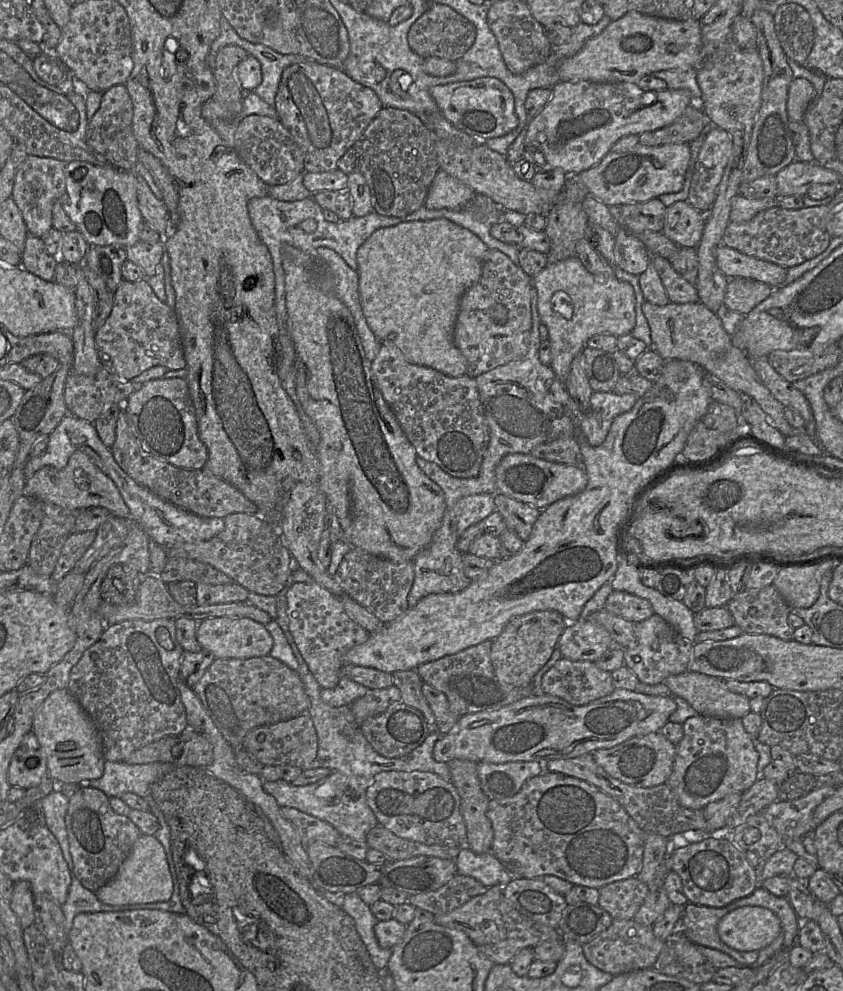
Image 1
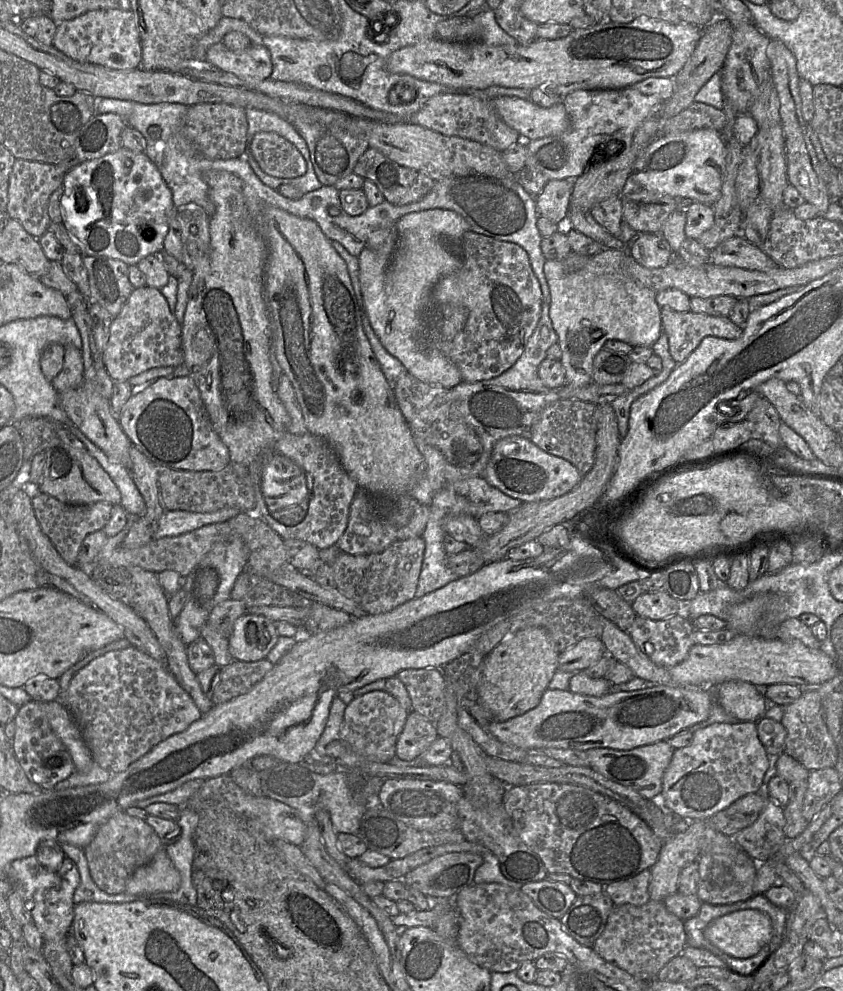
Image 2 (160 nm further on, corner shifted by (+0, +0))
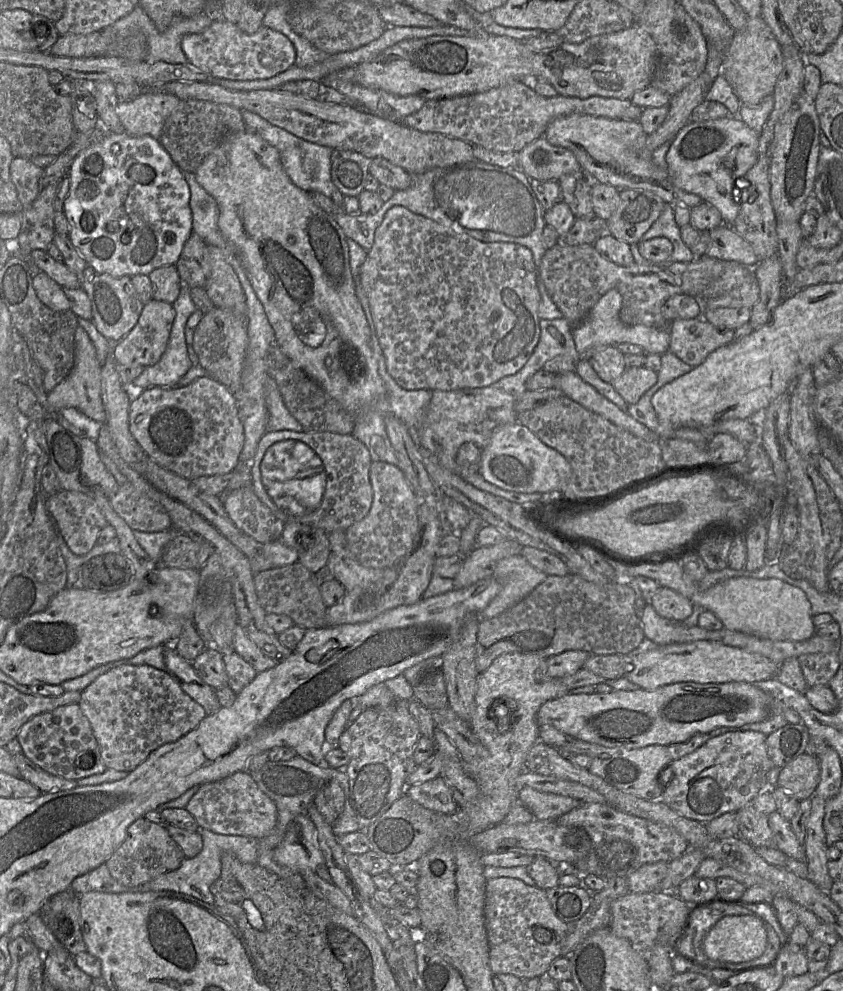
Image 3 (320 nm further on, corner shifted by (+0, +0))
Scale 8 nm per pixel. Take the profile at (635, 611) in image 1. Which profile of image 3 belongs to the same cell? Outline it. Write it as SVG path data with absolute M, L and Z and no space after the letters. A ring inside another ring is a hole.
M659 587L649 603L663 618L683 622L693 612L692 602L682 594L666 587Z

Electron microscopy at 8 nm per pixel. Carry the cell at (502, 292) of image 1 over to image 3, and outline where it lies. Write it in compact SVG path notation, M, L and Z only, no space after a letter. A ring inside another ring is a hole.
M396 205L390 208L374 234L374 243L360 269L361 284L368 298L377 337L387 368L404 389L458 390L489 386L504 376L518 372L529 360L540 338L540 293L536 284L532 252L525 246L510 242L482 242L465 232L443 225L425 216Z

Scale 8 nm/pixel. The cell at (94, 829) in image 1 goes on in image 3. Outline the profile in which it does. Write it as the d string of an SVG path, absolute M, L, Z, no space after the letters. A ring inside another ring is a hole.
M140 817L128 827L125 840L105 864L111 876L121 884L139 886L178 869L185 858L184 852L170 836L165 825Z

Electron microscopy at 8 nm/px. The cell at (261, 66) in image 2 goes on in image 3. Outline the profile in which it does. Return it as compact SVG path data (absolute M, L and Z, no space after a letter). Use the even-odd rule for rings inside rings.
M222 18L215 19L201 33L185 35L182 49L194 69L213 78L238 81L272 78L294 66L296 58L295 48L284 34L264 26L254 34L246 34L236 23Z

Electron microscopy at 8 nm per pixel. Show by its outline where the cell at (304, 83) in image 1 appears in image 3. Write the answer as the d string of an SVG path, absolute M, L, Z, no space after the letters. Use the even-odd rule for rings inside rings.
M350 150L331 153L331 180L344 196L357 197L363 192L371 159Z

